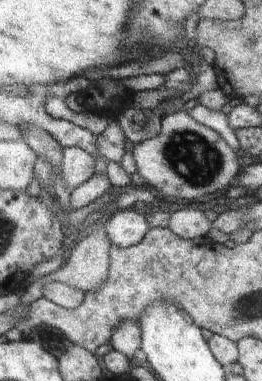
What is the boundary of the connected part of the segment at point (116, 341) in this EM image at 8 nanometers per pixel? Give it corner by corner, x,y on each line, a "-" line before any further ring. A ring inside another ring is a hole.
138,321
121,322
112,333
113,348
126,354
131,361
147,361
147,353
143,343
143,331

